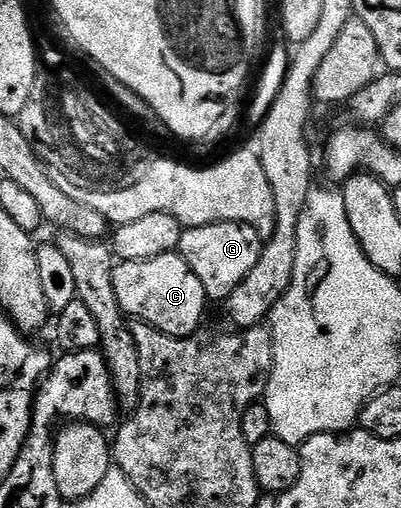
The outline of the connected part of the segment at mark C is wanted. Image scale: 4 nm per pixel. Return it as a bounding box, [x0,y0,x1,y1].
[113,252,207,338]

